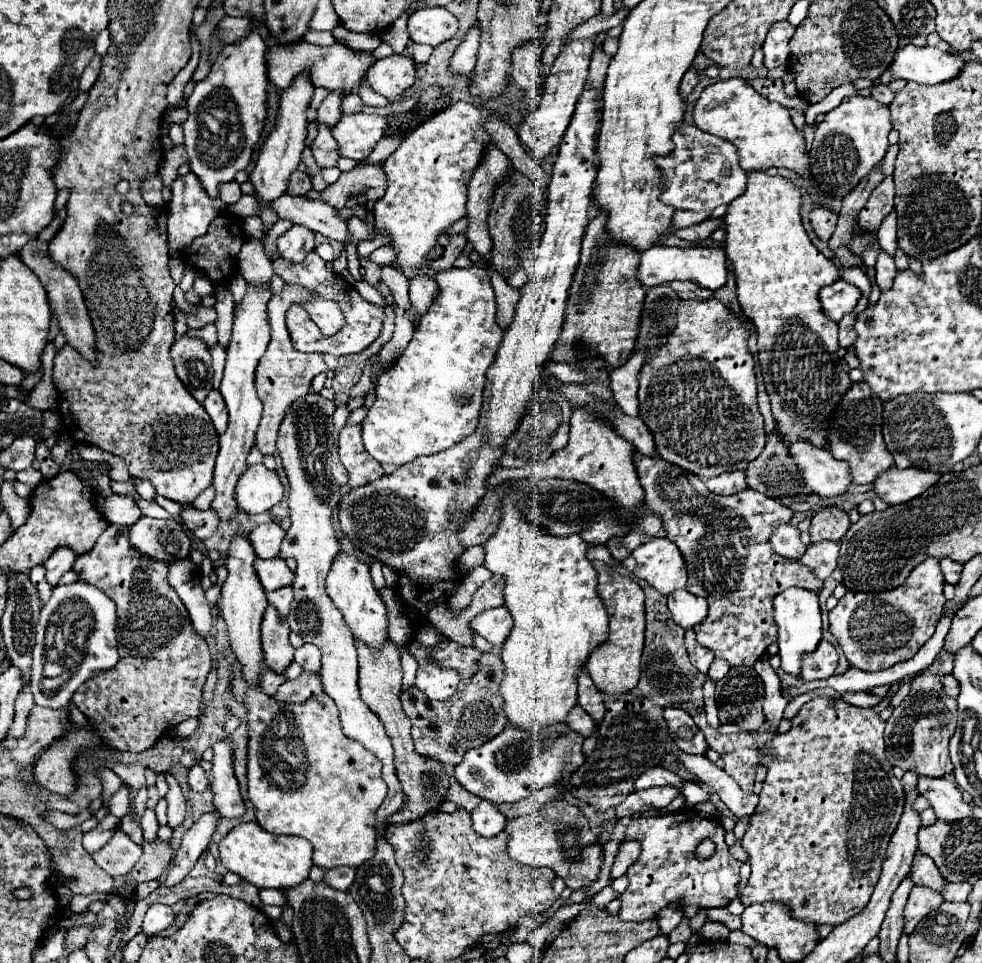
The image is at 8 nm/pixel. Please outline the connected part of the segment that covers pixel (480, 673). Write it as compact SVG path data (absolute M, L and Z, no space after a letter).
M442 641L440 647L432 651L432 657L438 659L442 667L452 667L460 673L460 685L454 697L448 701L430 701L416 687L404 691L400 695L402 709L412 723L412 739L414 749L430 759L440 763L458 765L468 749L480 747L492 737L496 737L508 723L502 705L504 699L500 695L502 683L502 661L496 651L480 653L474 647L462 647L454 641Z

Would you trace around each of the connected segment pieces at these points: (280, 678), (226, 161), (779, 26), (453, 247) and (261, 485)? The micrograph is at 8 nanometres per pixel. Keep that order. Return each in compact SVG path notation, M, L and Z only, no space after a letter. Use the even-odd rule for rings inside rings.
M264 671L264 675L262 675L262 689L268 693L268 695L274 695L276 693L276 689L282 685L286 681L286 677L284 675L278 675L278 673L274 673L274 671Z
M258 29L244 37L236 45L226 45L214 61L206 79L198 81L194 93L188 97L190 117L184 121L186 151L190 159L190 171L198 177L204 191L210 197L218 197L222 183L234 181L234 175L252 159L252 151L260 139L266 123L266 41L258 35Z
M780 21L774 23L772 29L766 35L766 41L762 45L764 49L764 65L768 69L780 67L780 65L788 65L788 57L790 57L790 39L794 35L794 27L788 21Z
M456 233L450 235L450 241L444 248L444 253L440 259L431 262L430 267L436 272L450 269L454 265L454 261L458 259L458 255L464 251L466 247L466 235L464 233Z
M250 465L236 486L238 507L246 515L270 511L282 499L282 483L276 471L264 465Z

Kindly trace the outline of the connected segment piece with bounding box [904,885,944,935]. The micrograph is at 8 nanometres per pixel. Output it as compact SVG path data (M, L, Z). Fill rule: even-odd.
M914 887L910 891L910 897L908 897L908 903L904 907L904 933L910 935L916 927L916 923L928 915L930 911L938 909L940 903L942 903L942 895L938 891L930 891L926 887Z

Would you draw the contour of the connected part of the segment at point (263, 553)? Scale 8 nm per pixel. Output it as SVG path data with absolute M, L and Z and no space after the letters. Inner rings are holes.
M270 521L270 523L262 523L258 527L254 527L248 535L256 557L260 559L274 559L280 553L280 545L284 539L284 529L280 527L278 521Z

